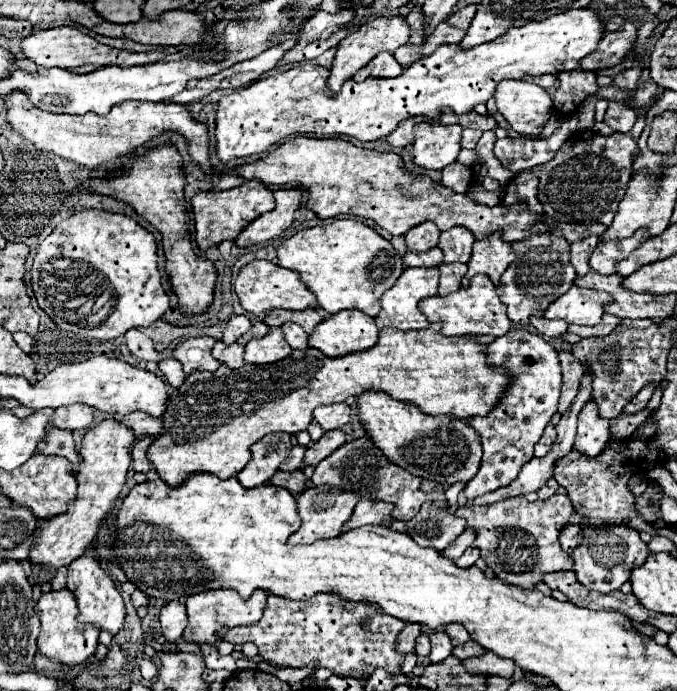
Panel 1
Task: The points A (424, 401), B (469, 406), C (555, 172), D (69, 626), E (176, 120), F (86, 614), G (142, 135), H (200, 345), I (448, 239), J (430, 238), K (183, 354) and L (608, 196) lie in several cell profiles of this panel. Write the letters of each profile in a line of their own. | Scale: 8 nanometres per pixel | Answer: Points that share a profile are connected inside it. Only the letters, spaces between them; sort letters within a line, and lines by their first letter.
A B
C L
D
E G
F
H K
I
J

